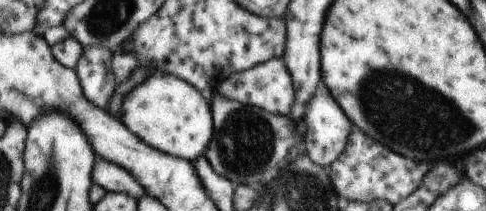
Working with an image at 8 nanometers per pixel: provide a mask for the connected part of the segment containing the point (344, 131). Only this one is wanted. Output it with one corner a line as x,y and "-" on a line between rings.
322,84
315,96
308,102
304,114
304,148
305,154
319,166
328,168
335,162
339,155
345,150
348,138
351,134
350,118
343,112
343,109
335,102
328,88

